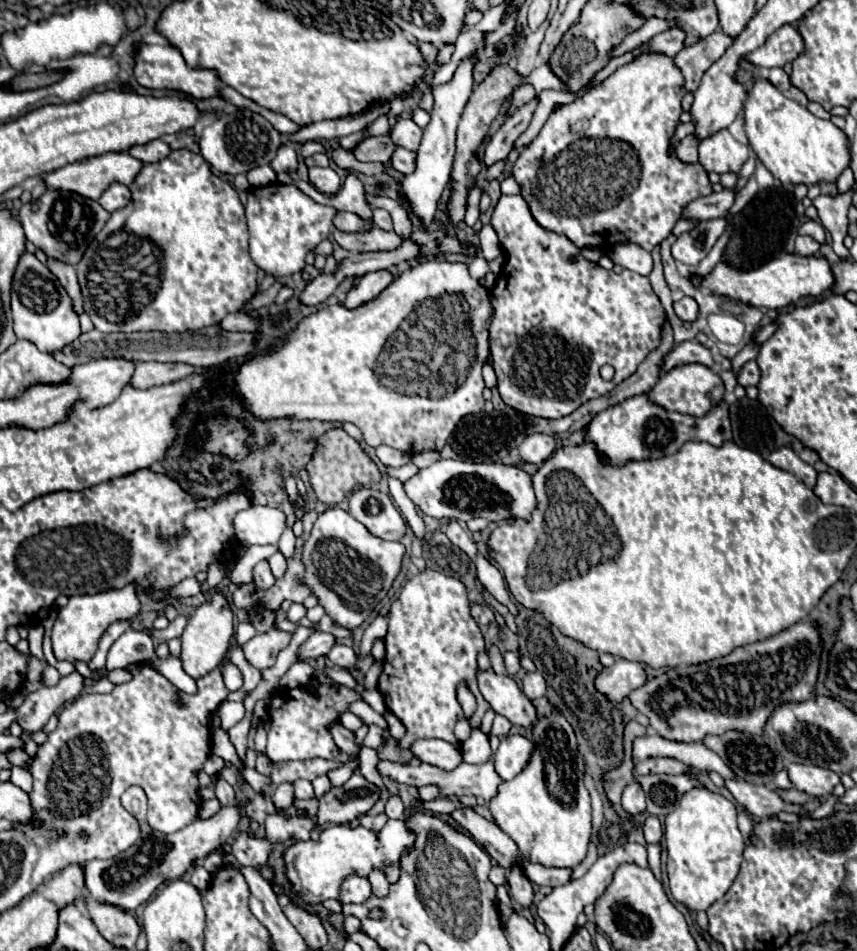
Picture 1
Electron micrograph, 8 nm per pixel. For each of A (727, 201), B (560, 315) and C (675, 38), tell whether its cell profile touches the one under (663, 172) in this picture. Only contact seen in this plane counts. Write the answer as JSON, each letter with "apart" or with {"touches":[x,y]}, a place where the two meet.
{"A":{"touches":[691,201]},"B":{"touches":[546,228]},"C":{"touches":[660,52]}}

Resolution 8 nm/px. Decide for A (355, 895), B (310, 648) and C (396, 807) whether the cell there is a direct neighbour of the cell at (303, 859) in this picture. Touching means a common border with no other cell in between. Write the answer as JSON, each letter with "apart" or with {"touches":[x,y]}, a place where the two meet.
{"A":{"touches":[344,878]},"B":"apart","C":{"touches":[396,818]}}

